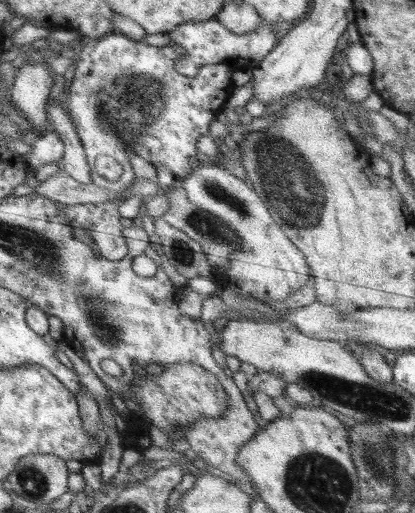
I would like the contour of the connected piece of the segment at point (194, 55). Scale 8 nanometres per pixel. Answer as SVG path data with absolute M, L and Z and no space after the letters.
M215 17L208 21L183 23L169 31L168 34L171 41L179 45L181 49L181 54L175 61L175 70L188 77L194 77L199 67L204 67L204 65L237 62L239 67L245 67L248 63L260 63L279 41L274 31L274 23L262 21L254 31L236 35L228 31Z

